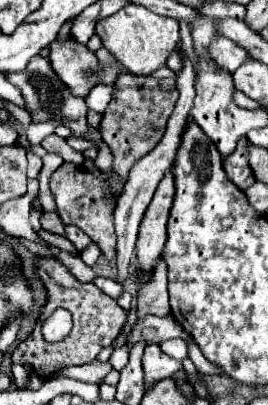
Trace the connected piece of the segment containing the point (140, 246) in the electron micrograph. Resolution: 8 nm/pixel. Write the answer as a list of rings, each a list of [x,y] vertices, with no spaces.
[[[168,171],[160,181],[144,213],[136,241],[138,269],[144,273],[146,279],[150,279],[150,273],[154,273],[154,263],[160,259],[162,247],[166,243],[166,223],[172,207],[172,197],[174,197],[174,177],[172,171]]]

